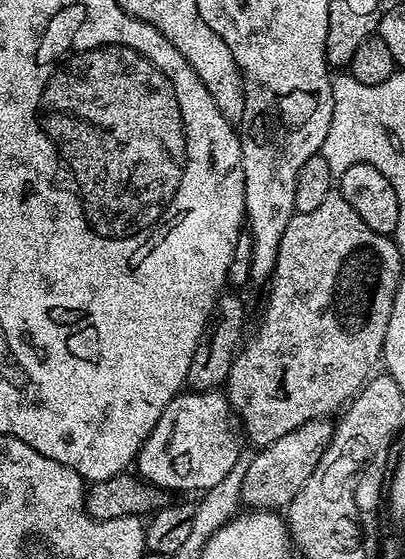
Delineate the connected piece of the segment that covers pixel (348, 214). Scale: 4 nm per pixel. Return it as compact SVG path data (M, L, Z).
M332 189L329 197L325 197L313 213L292 215L289 225L285 225L285 233L281 233L277 255L367 255L365 251L373 247L371 239L382 236L381 233L373 233L373 229L357 217L357 209L353 209L338 190Z

